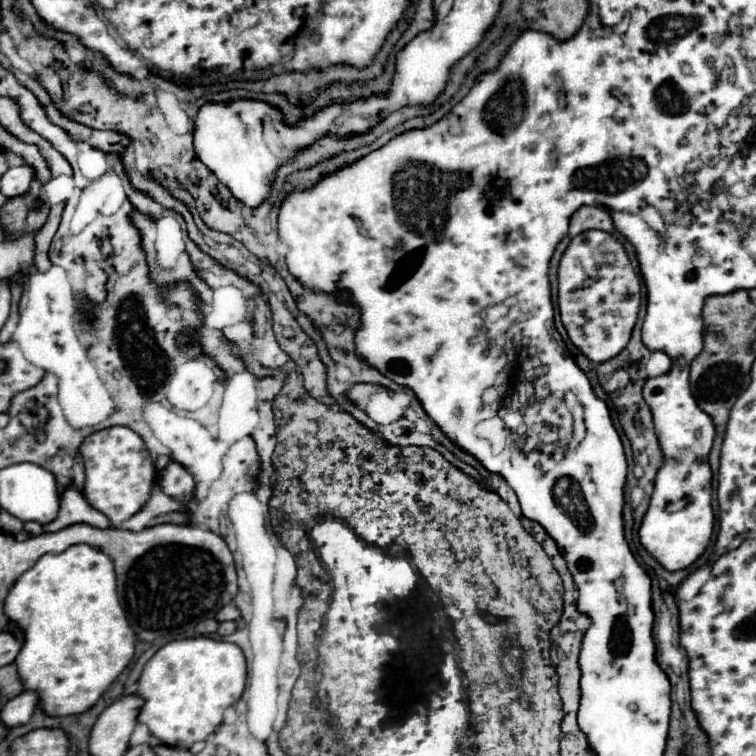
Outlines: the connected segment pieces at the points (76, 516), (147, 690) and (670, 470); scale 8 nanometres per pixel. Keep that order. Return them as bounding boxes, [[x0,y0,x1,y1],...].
[[45,484,111,532],[137,636,245,748],[639,366,715,570]]

